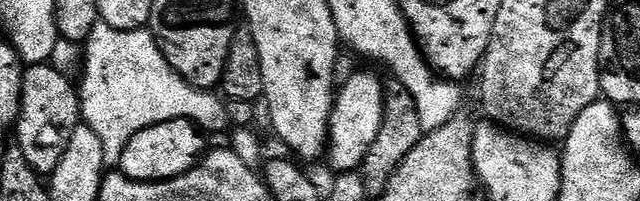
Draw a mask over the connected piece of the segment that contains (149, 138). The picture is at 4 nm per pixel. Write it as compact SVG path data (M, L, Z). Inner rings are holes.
M184 118L153 124L137 132L137 136L133 136L129 144L125 144L125 152L121 152L118 169L125 177L139 182L168 181L179 177L193 169L203 158L203 138L205 139L204 131Z

